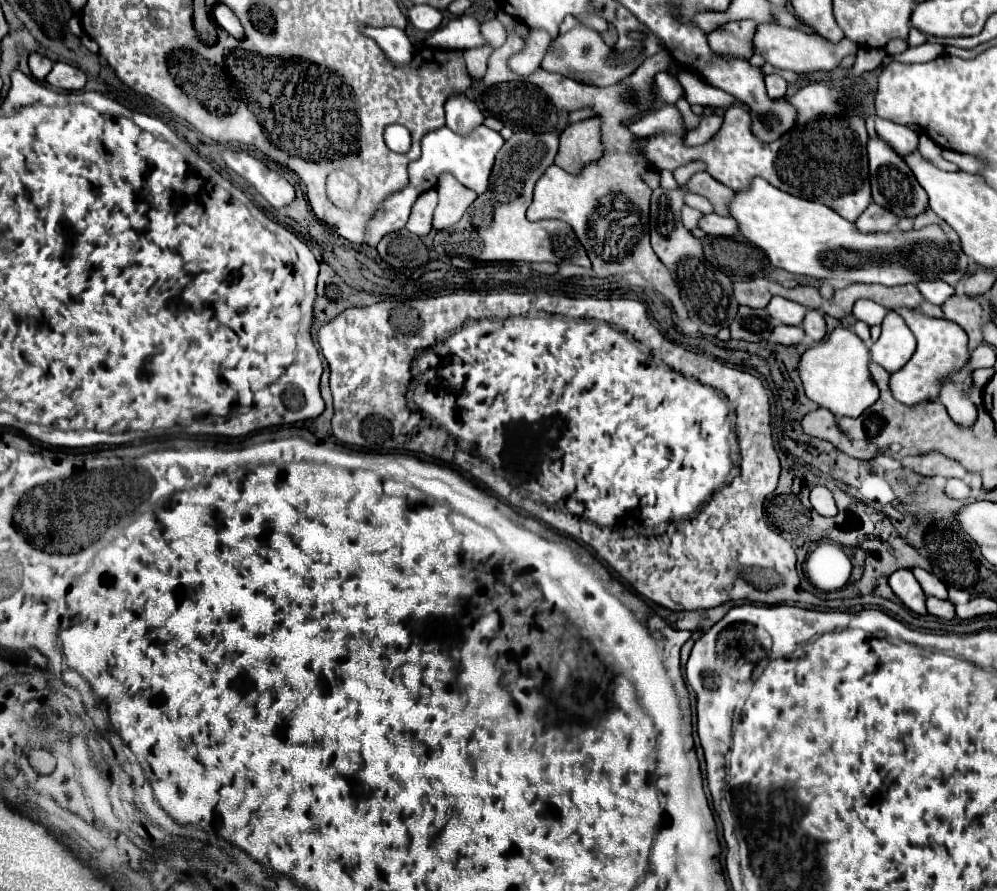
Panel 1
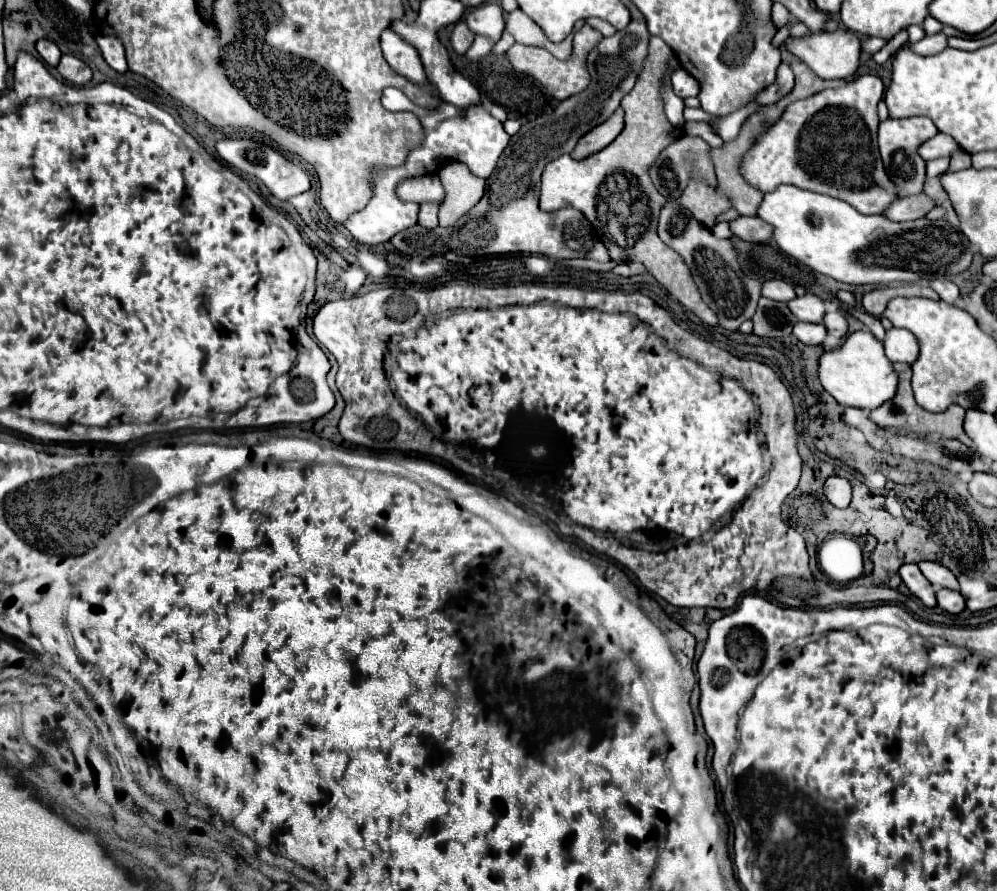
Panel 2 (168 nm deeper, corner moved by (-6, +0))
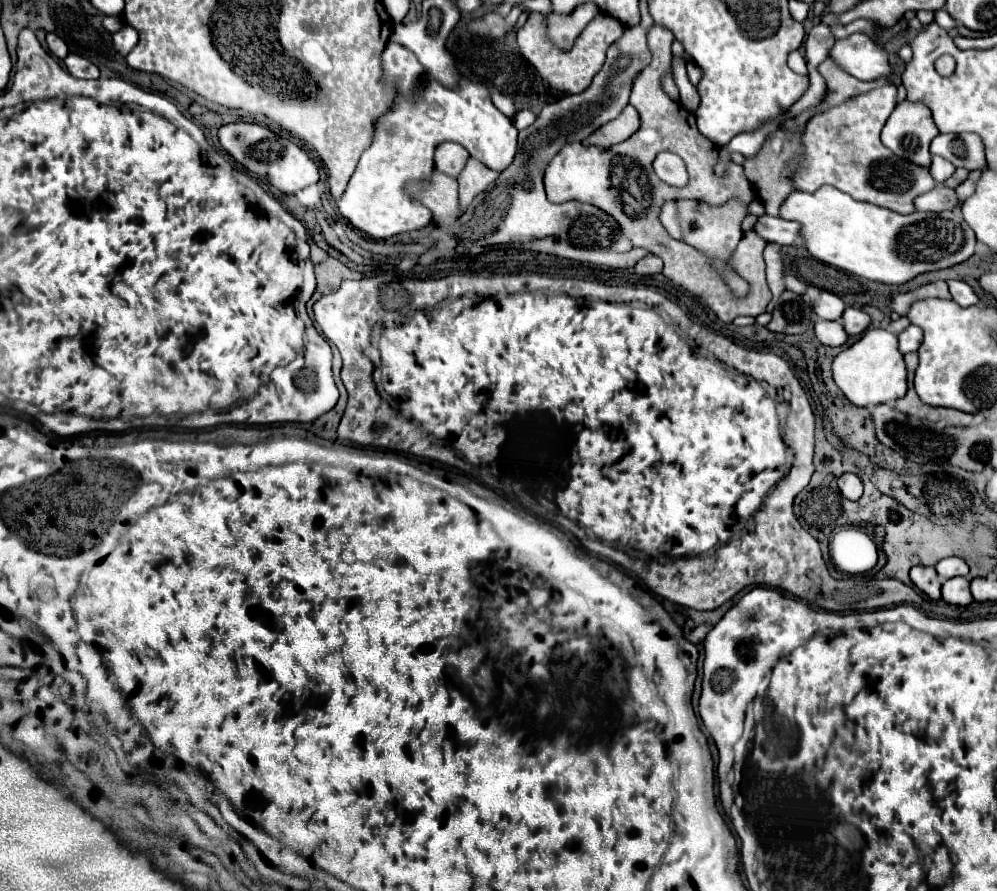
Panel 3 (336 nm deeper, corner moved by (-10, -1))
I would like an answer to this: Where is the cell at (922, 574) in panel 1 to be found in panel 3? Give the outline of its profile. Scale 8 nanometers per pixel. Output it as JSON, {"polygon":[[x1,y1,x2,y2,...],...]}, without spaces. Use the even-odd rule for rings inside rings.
{"polygon":[[946,557,934,565,938,577,942,581,952,579,952,577,966,577,968,575,968,565,960,557]]}

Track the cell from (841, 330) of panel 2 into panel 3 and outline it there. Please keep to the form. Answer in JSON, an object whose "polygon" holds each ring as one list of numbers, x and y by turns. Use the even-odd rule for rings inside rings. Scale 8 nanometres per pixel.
{"polygon":[[846,307,842,317,840,317,840,323,842,323,842,327,846,329,846,333,850,337,856,337,856,335,860,335,860,333,864,333,868,329,870,317,864,311,860,311,860,309]]}

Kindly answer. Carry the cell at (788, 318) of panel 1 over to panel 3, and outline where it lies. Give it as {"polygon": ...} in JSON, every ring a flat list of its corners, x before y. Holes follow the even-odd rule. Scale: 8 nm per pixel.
{"polygon":[[822,291,818,295,816,301,812,301,812,311,820,317,820,319,826,319,826,321,836,321,842,317,842,311,844,311,844,301,830,293,830,291]]}

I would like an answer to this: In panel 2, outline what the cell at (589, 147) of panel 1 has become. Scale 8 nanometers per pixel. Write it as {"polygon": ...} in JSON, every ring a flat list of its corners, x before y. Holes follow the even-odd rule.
{"polygon":[[618,108,612,114,612,118,608,118,604,124,596,126,594,130,590,130,588,134,584,134,580,138,580,142,572,150,572,158,582,160,588,154,596,154,596,152,604,150,608,144,612,144,616,140,616,136,622,132,622,128,624,128,624,110]]}

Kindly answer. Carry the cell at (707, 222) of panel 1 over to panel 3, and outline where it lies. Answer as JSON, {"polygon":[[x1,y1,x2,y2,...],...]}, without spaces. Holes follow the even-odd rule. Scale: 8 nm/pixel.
{"polygon":[[762,215,754,223,756,235,760,235,768,243,778,243,778,245,798,245,800,243,800,225,792,221,784,221,780,217,770,217]]}

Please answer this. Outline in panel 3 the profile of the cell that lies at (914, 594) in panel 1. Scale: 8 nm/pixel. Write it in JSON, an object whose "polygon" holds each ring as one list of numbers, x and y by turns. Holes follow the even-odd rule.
{"polygon":[[916,565,916,567,910,569,910,579,912,579,912,583,914,583,922,593,926,593,930,599,934,599,934,601,940,599,942,581,938,579,934,567]]}

